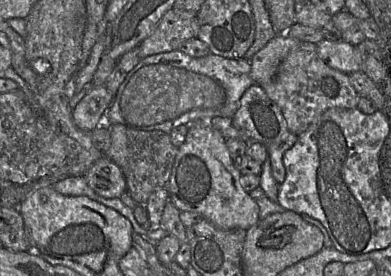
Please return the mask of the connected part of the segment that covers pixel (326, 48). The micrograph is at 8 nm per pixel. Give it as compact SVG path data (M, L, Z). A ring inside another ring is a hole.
M323 39L317 44L319 57L331 68L346 74L363 71L363 59L357 48L346 41Z

